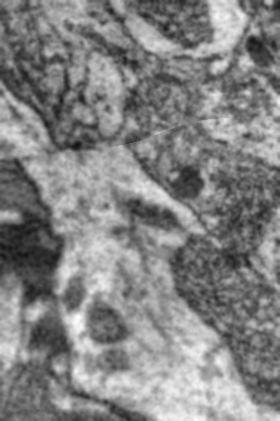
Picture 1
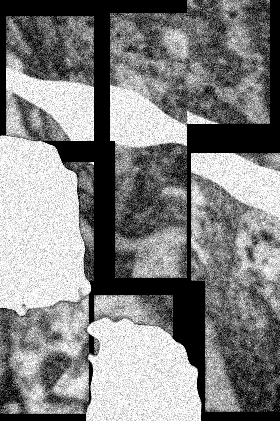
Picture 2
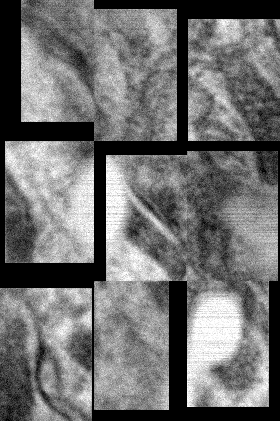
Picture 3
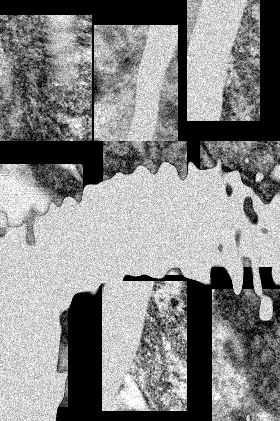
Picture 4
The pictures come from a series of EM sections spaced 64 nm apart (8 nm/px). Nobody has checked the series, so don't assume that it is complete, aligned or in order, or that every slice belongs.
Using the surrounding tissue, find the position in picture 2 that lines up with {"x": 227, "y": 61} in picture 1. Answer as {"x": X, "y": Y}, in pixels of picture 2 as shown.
{"x": 262, "y": 3}

